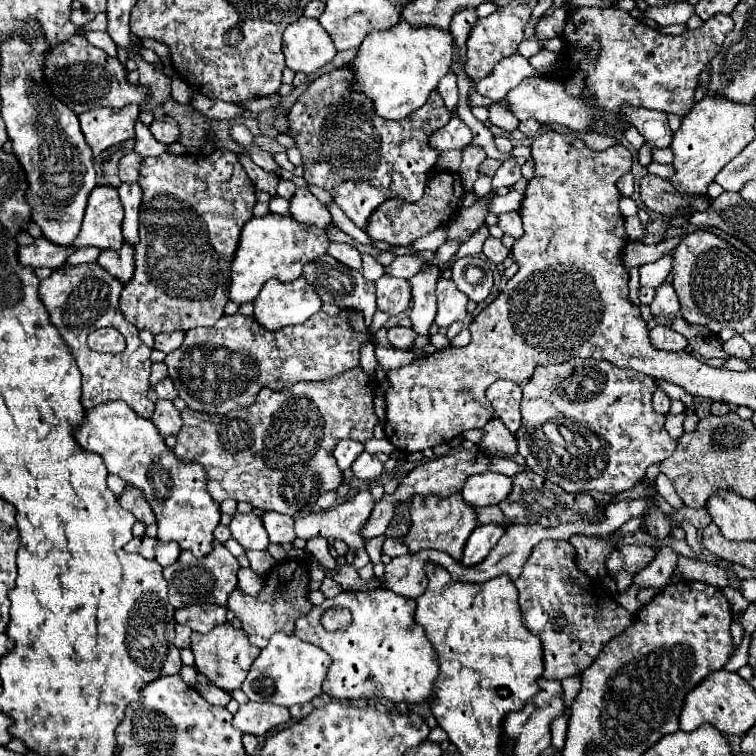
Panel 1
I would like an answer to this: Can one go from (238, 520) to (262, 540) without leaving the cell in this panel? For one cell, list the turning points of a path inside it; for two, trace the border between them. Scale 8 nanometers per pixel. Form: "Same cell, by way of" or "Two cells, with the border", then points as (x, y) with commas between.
Same cell, by way of (256, 522)

